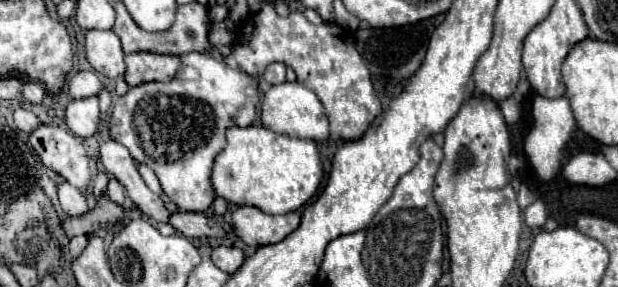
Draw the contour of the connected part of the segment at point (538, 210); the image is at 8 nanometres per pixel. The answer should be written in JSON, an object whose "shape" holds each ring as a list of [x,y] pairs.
{"shape":[[[536,200],[534,204],[530,204],[524,210],[524,222],[530,228],[542,228],[544,226],[544,222],[546,222],[546,208],[544,208],[542,200]]]}

